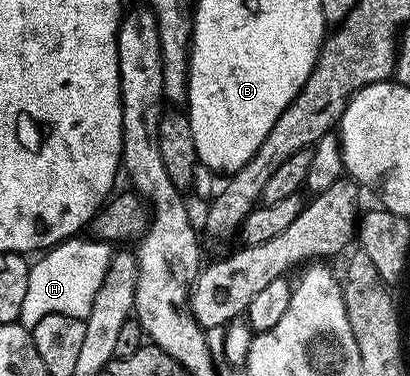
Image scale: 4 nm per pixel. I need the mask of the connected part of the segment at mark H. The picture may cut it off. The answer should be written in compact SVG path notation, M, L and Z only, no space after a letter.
M71 237L57 247L51 247L41 256L38 264L30 267L28 293L24 293L24 305L17 322L31 329L40 317L60 313L77 319L85 319L92 309L92 301L104 281L110 264L112 247L93 237Z

